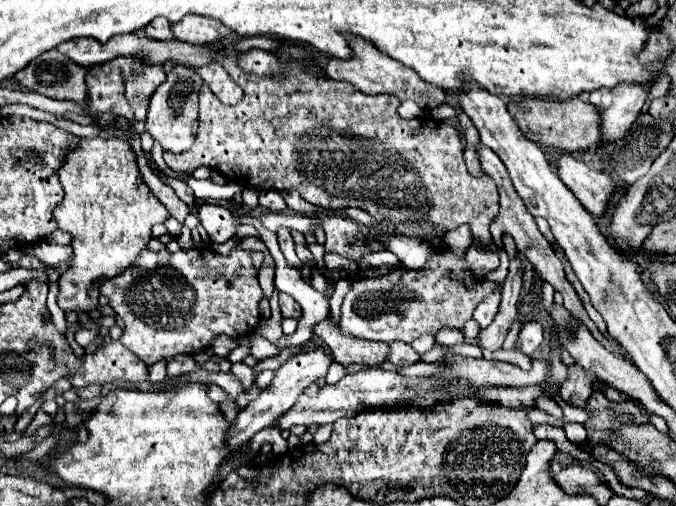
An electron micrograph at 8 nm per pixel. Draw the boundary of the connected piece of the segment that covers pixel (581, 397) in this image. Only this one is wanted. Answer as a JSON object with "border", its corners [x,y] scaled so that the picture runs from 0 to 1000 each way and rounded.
{"border":[[[861,723],[840,727],[840,751],[828,763],[828,787],[849,806],[867,806],[867,787],[876,779],[876,755],[882,743]]]}

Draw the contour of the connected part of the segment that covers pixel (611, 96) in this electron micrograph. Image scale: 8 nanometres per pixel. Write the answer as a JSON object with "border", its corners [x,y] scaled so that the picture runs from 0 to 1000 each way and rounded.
{"border":[[[964,158],[914,166],[908,174],[888,174],[873,182],[873,206],[891,225],[891,273],[905,285],[917,277],[953,213]]]}

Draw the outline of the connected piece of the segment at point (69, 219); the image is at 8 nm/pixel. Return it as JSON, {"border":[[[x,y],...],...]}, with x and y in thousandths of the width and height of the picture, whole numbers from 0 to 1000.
{"border":[[[169,269],[157,277],[118,273],[95,304],[95,324],[86,332],[95,391],[77,419],[89,455],[107,462],[109,490],[107,530],[86,553],[86,605],[95,617],[139,613],[148,585],[148,577],[139,577],[142,557],[180,542],[222,478],[225,447],[251,427],[246,407],[213,360],[201,312],[192,281]]]}

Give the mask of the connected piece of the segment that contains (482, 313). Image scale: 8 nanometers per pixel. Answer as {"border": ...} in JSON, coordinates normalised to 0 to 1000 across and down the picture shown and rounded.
{"border":[[[731,577],[731,585],[722,585],[719,593],[713,593],[713,601],[707,601],[707,609],[701,613],[701,632],[710,640],[710,648],[725,644],[725,636],[737,617],[737,601],[740,601],[740,577]]]}

